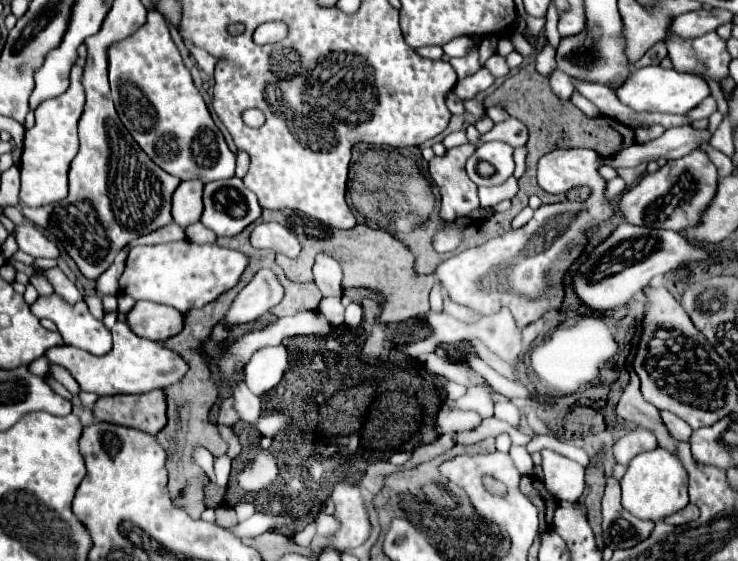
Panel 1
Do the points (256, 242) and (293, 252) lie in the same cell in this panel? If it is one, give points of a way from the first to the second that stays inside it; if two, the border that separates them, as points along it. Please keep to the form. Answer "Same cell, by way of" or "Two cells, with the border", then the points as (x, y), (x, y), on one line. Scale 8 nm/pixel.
Same cell, by way of (275, 241)

